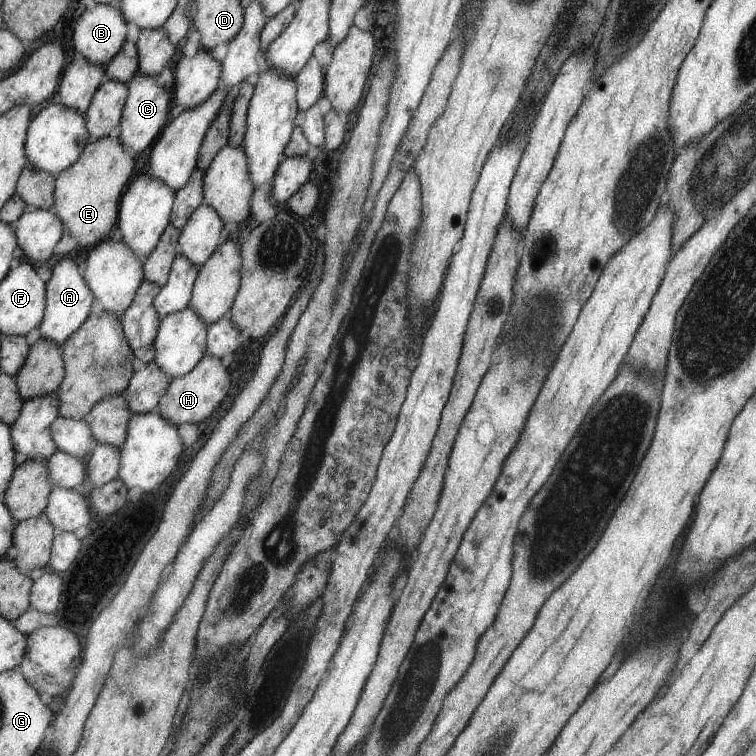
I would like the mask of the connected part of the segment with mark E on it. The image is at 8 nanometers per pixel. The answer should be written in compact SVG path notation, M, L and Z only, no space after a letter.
M107 136L90 142L78 161L63 170L55 180L54 212L63 220L71 235L77 236L80 246L94 247L100 238L108 236L119 221L120 196L134 174L134 158L118 136Z

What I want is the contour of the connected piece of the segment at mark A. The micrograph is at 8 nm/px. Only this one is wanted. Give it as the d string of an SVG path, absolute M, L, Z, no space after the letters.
M62 258L58 264L52 264L52 267L47 284L47 316L37 330L37 336L52 339L61 346L91 316L96 300L85 276L80 274L80 268L72 258Z

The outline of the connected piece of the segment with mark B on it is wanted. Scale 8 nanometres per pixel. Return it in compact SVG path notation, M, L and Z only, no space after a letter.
M97 4L78 18L70 47L84 58L105 66L125 44L126 19L120 6Z

